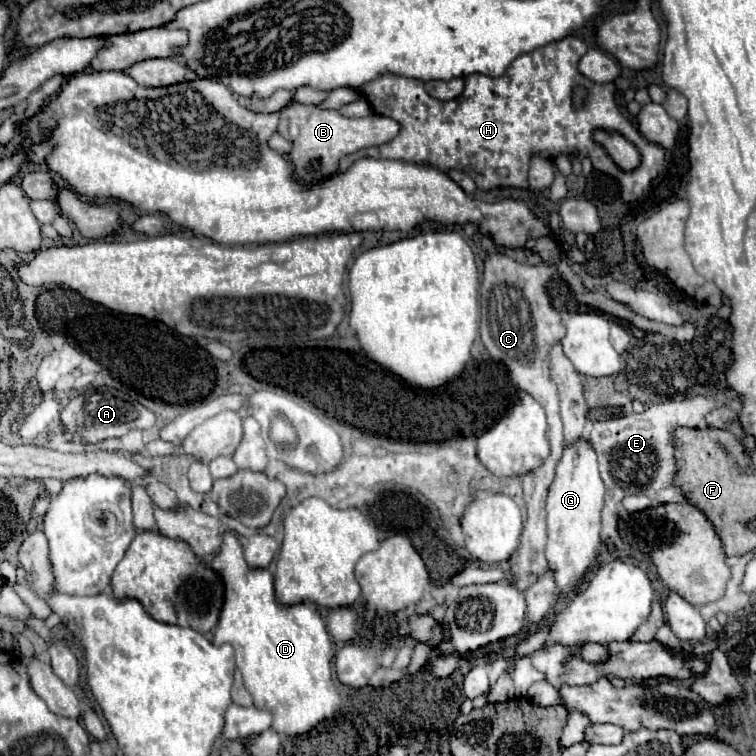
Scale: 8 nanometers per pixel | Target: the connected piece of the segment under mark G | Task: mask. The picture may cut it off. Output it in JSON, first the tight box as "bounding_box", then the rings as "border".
{"bounding_box":[546,438,604,594],"border":[[[586,438],[564,446],[564,454],[556,464],[556,476],[548,488],[546,522],[548,522],[548,566],[554,570],[556,586],[568,594],[582,582],[588,568],[596,562],[600,550],[600,514],[604,506],[604,482],[598,474],[596,452]]]}

